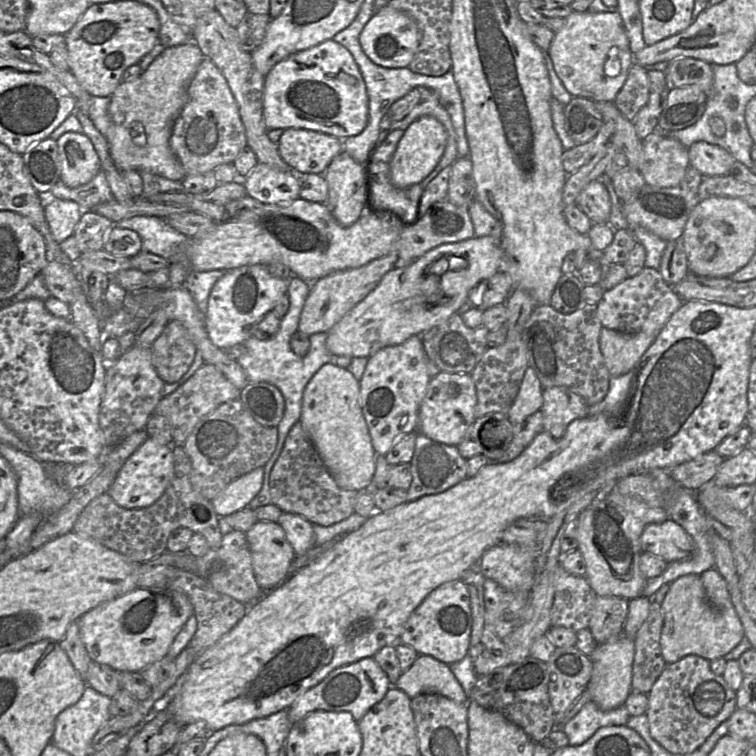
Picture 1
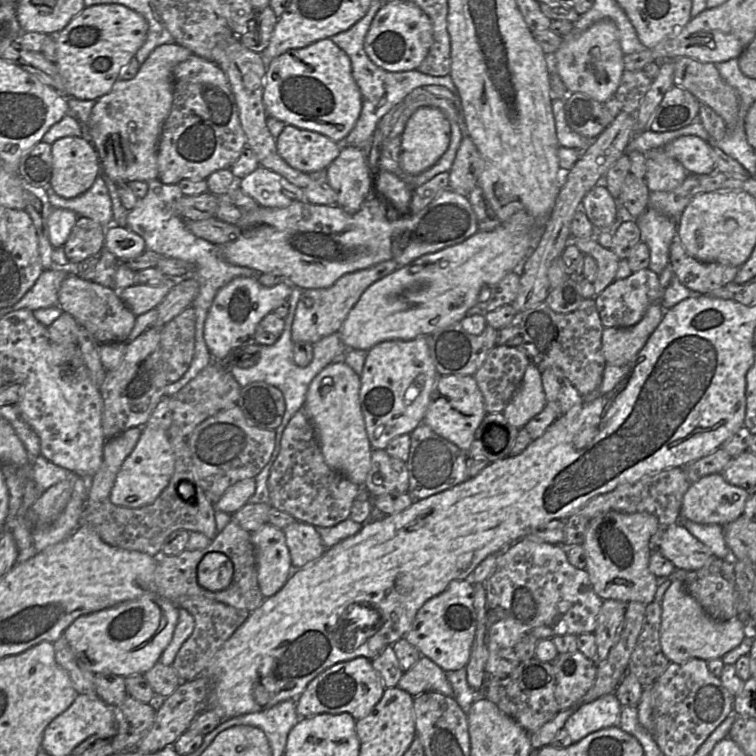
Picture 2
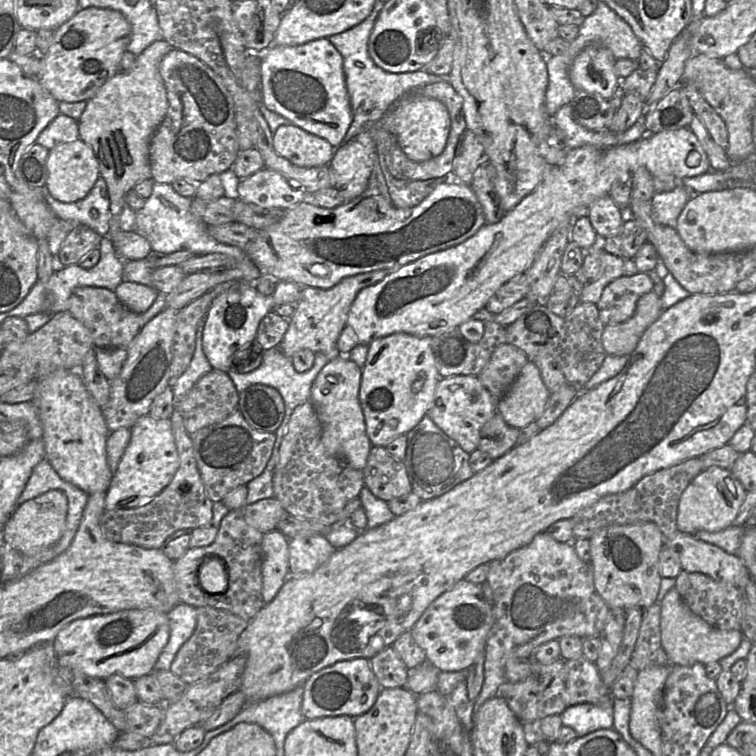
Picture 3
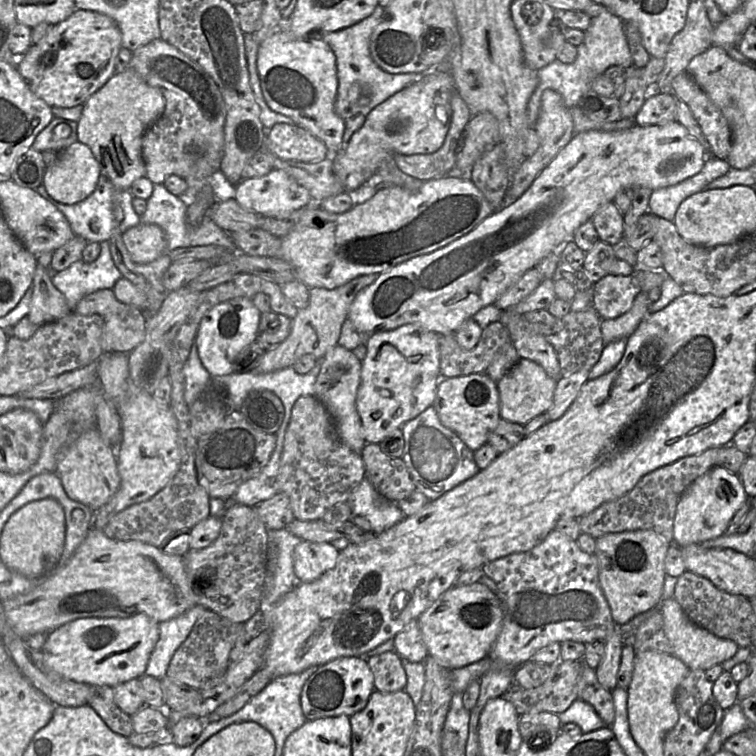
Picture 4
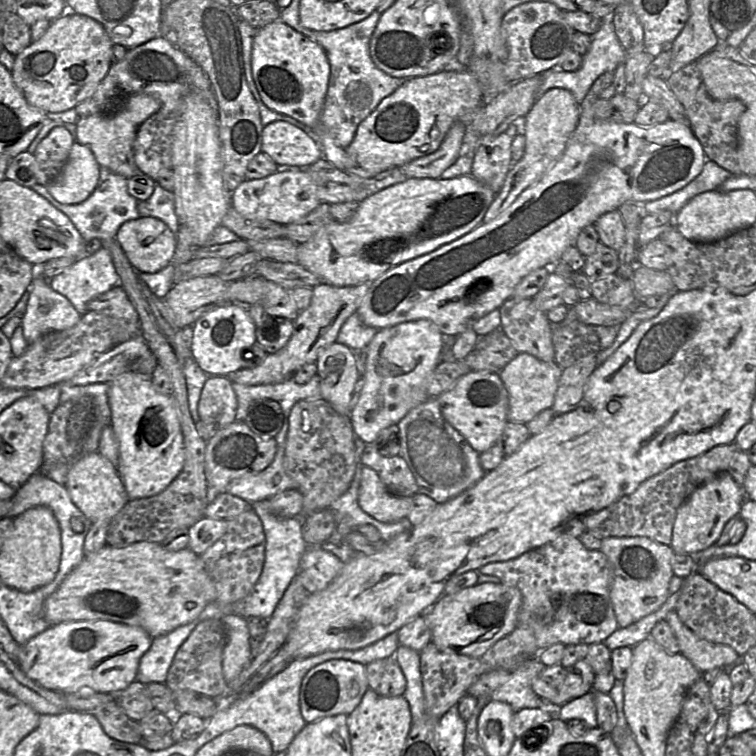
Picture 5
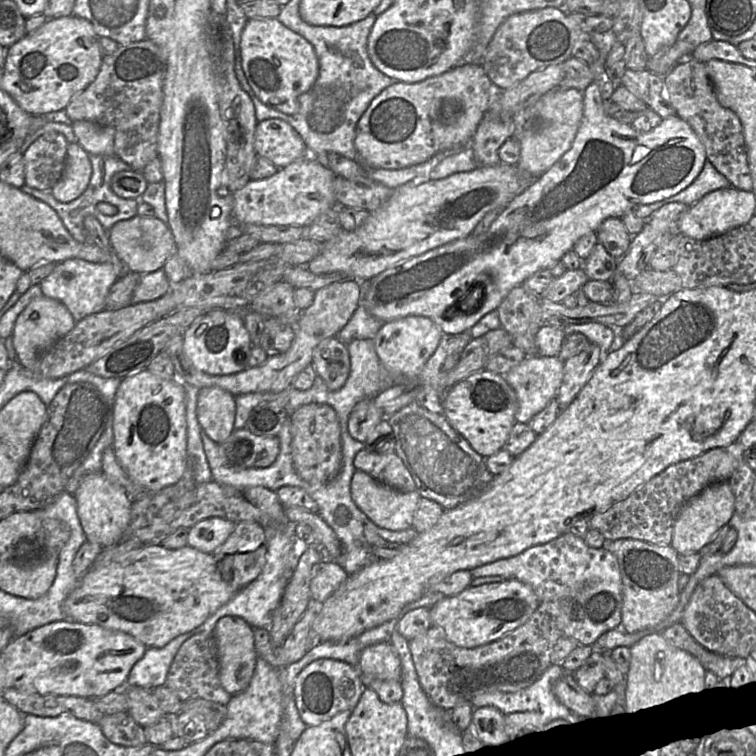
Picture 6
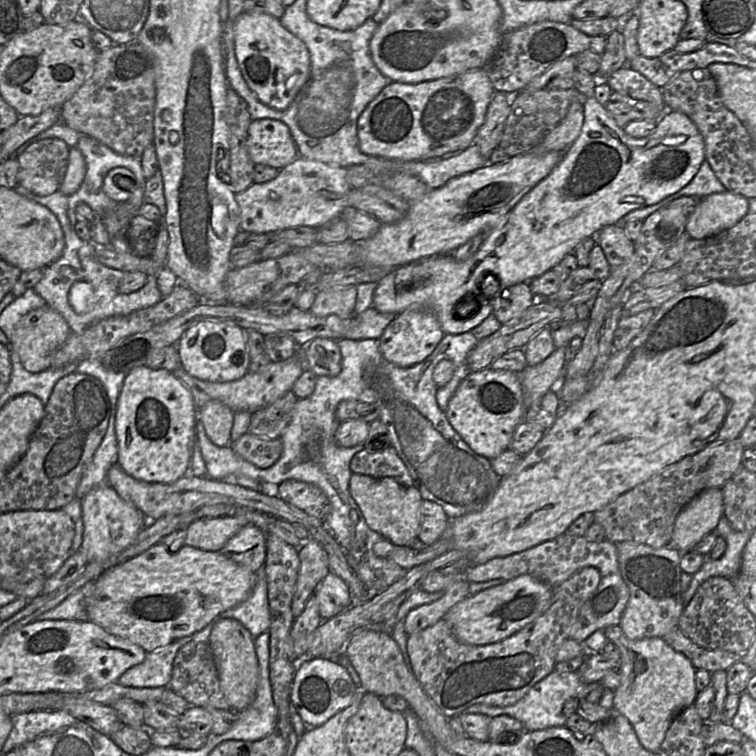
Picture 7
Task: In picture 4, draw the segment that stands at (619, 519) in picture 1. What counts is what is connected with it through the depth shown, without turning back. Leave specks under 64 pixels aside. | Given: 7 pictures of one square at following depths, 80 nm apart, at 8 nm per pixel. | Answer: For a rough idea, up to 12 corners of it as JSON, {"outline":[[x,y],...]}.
{"outline":[[653,530],[596,539],[617,625],[659,603],[669,545]]}

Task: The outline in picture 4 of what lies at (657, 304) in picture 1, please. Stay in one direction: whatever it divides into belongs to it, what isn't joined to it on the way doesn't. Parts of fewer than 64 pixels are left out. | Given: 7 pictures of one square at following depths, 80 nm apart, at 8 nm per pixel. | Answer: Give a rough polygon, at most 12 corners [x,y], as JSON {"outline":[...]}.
{"outline":[[606,275],[593,284],[602,319],[629,311],[641,292],[634,275]]}

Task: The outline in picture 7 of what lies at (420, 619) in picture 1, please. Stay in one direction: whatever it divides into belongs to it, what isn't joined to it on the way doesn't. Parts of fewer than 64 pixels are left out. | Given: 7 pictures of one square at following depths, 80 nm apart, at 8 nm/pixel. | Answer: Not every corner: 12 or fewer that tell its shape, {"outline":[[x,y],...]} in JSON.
{"outline":[[521,575],[469,595],[443,617],[468,645],[534,621],[554,589]]}

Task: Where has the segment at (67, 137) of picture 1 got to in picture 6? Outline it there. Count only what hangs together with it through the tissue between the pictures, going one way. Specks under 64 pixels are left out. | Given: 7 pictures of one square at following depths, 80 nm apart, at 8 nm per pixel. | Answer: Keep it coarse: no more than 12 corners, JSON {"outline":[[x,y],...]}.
{"outline":[[68,143],[62,176],[51,193],[71,202],[86,190],[89,154]]}

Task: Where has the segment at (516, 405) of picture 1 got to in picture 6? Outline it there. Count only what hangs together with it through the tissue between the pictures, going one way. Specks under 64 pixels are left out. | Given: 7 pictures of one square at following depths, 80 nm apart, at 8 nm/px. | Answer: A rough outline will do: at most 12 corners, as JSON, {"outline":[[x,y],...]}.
{"outline":[[529,355],[503,376],[527,423],[556,397],[558,356]]}

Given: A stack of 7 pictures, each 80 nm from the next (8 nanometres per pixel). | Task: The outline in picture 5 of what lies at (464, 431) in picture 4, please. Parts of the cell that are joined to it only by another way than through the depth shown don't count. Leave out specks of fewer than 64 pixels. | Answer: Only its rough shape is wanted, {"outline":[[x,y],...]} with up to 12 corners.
{"outline":[[470,371],[437,397],[478,453],[501,437],[508,392],[498,373]]}

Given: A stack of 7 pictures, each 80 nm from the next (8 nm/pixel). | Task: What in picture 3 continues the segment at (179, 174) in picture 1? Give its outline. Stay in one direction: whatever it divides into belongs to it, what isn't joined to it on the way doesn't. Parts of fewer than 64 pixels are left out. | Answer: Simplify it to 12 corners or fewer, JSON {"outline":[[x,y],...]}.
{"outline":[[152,43],[87,101],[79,139],[110,200],[151,178],[149,147],[168,109]]}

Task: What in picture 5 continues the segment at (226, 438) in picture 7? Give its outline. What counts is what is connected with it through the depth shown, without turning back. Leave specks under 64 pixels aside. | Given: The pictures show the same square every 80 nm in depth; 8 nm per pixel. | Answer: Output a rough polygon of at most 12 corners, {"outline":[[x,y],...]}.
{"outline":[[210,376],[199,419],[218,429],[236,420],[237,397],[225,376]]}

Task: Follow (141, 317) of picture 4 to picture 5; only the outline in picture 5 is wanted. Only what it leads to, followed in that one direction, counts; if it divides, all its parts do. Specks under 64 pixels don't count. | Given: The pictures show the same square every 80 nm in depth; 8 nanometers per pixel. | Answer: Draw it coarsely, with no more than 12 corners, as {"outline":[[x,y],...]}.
{"outline":[[121,286],[89,301],[115,319],[113,344],[140,333],[139,315]]}

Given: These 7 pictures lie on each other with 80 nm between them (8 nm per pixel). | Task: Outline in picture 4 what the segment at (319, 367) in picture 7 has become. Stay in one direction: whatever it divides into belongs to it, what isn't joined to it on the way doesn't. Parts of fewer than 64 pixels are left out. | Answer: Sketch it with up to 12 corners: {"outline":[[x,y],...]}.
{"outline":[[340,345],[321,361],[315,397],[340,440],[367,444],[356,397],[362,362]]}

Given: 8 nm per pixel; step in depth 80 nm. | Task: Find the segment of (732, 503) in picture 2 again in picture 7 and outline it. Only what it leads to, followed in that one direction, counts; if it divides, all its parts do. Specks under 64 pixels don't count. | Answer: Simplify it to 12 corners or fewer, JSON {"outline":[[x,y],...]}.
{"outline":[[721,488],[692,499],[670,546],[690,552],[723,517]]}

